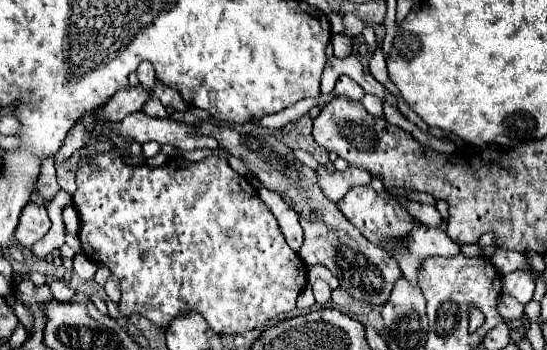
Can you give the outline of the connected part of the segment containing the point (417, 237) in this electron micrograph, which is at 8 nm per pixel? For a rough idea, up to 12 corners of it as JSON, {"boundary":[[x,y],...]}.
{"boundary":[[419,225],[405,253],[393,253],[405,279],[417,287],[417,267],[433,255],[461,253],[443,229]]}

